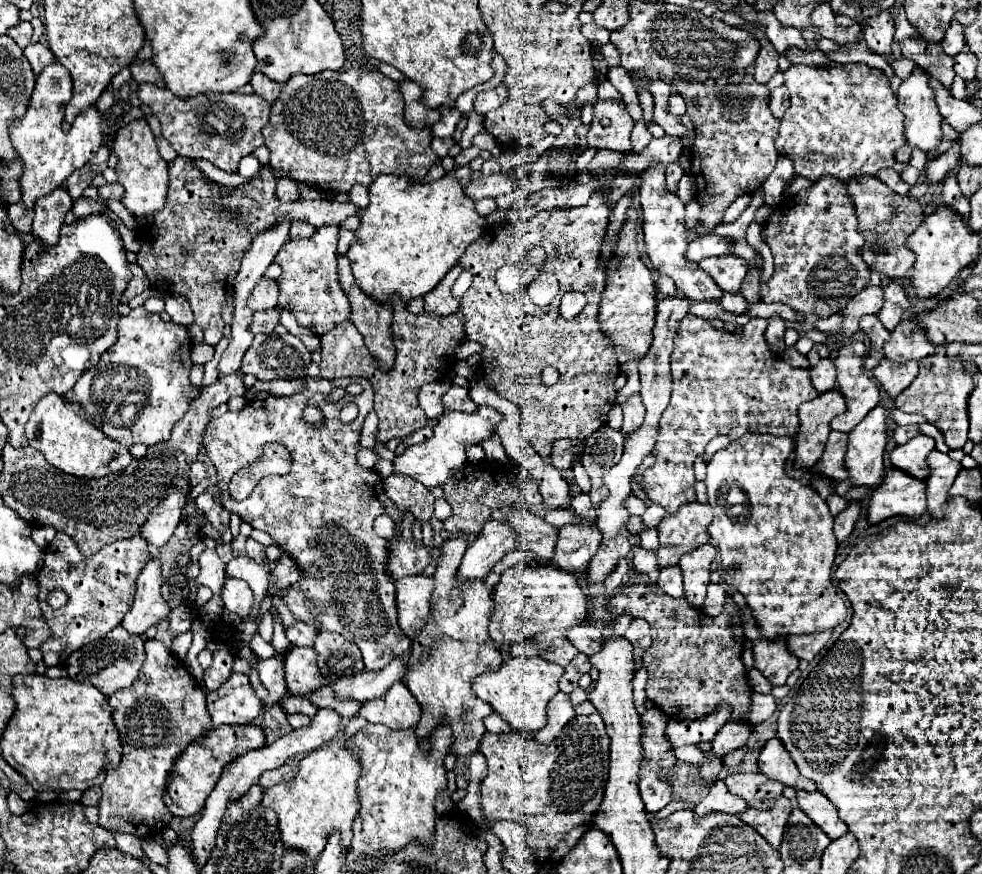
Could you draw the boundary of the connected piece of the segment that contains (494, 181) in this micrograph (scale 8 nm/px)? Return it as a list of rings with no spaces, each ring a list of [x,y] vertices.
[[[498,172],[492,176],[480,176],[478,180],[468,182],[468,186],[464,186],[466,196],[470,196],[470,200],[478,202],[480,198],[496,198],[500,194],[510,194],[516,188],[514,182],[514,172]]]

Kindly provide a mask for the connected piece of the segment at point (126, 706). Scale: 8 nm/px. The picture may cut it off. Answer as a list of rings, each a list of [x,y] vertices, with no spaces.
[[[146,640],[144,652],[146,652],[146,658],[134,684],[126,690],[118,690],[116,694],[108,698],[112,706],[114,726],[118,730],[124,754],[120,758],[120,764],[108,770],[106,780],[100,786],[102,798],[98,802],[98,810],[100,810],[98,826],[110,830],[112,834],[124,832],[138,838],[152,838],[164,832],[166,824],[170,824],[172,820],[172,812],[162,802],[162,796],[166,792],[168,776],[172,774],[174,762],[178,760],[178,756],[184,752],[188,744],[200,740],[212,728],[212,720],[206,710],[206,694],[202,686],[192,678],[186,664],[176,654],[172,654],[160,640]]]

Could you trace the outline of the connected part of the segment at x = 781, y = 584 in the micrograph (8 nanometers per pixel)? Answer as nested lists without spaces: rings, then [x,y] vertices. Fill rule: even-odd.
[[[744,434],[740,440],[728,448],[716,452],[708,462],[708,504],[714,510],[714,520],[708,526],[712,542],[720,550],[722,558],[722,578],[744,594],[760,634],[768,640],[788,638],[794,634],[818,634],[828,628],[836,628],[846,620],[846,604],[836,592],[830,578],[834,558],[836,558],[836,538],[834,538],[834,518],[818,492],[810,486],[802,486],[798,480],[786,476],[784,464],[794,450],[792,438],[778,438],[770,434]],[[730,492],[742,492],[742,504],[736,508]]]

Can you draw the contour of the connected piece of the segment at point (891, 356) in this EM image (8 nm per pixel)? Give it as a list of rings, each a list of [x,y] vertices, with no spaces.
[[[904,318],[886,340],[882,352],[892,362],[906,362],[906,360],[920,360],[924,356],[934,354],[936,346],[926,340],[924,330],[912,320]]]

